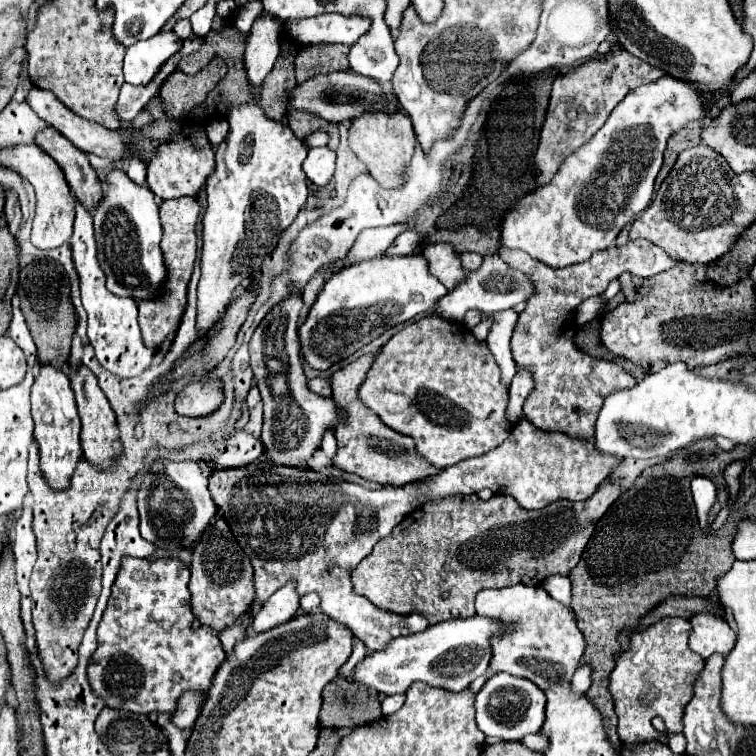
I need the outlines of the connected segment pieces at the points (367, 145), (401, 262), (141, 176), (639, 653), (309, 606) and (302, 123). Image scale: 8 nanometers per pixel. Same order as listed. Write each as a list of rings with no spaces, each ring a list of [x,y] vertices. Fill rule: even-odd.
[[[397,112],[391,118],[383,114],[363,114],[351,122],[349,128],[349,144],[357,158],[367,166],[369,174],[383,186],[383,188],[401,188],[405,184],[405,168],[411,162],[415,152],[417,140],[415,130],[407,114]]]
[[[409,254],[409,256],[379,256],[371,260],[363,260],[343,268],[341,272],[333,274],[323,290],[319,292],[309,316],[299,326],[299,340],[303,358],[315,370],[329,370],[331,364],[349,358],[353,352],[369,344],[371,340],[379,338],[385,330],[393,328],[395,324],[407,322],[419,314],[433,314],[437,300],[448,293],[445,286],[429,274],[429,260],[423,254]]]
[[[129,160],[127,170],[125,170],[125,174],[127,174],[135,184],[139,184],[139,186],[147,186],[147,182],[145,182],[145,172],[147,172],[145,164],[139,164],[137,160]]]
[[[661,620],[659,624],[649,626],[643,632],[635,632],[631,634],[631,648],[627,652],[623,652],[615,664],[615,670],[611,672],[611,696],[615,700],[615,712],[619,714],[619,740],[621,744],[643,744],[643,742],[661,742],[667,744],[669,742],[669,734],[679,734],[683,732],[683,710],[685,706],[691,702],[693,698],[693,684],[701,672],[701,668],[705,666],[705,660],[691,652],[691,648],[687,646],[691,634],[691,624],[689,620]],[[659,716],[665,720],[667,730],[665,732],[657,732],[651,724],[651,720]]]
[[[311,592],[311,594],[305,594],[301,598],[301,608],[303,608],[304,613],[311,613],[319,610],[321,598],[319,594]]]
[[[287,108],[287,120],[289,120],[289,128],[301,140],[305,140],[305,136],[315,132],[315,130],[325,130],[331,136],[329,148],[337,150],[337,146],[339,146],[339,130],[337,130],[337,126],[333,122],[327,122],[327,120],[311,114],[311,112],[295,110],[295,108]]]

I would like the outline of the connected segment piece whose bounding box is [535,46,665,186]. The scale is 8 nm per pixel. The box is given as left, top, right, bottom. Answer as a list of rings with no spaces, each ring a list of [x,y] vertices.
[[[613,46],[613,50],[603,60],[591,60],[571,70],[569,74],[559,76],[553,82],[547,118],[545,118],[539,148],[535,154],[535,168],[539,170],[537,184],[543,186],[551,182],[561,162],[569,154],[573,154],[579,146],[583,146],[583,142],[587,142],[605,124],[611,110],[625,98],[625,94],[631,88],[659,80],[661,76],[665,76],[663,70],[627,54],[617,46]]]

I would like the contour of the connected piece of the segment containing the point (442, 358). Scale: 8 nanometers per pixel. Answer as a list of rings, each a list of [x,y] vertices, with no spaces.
[[[425,316],[407,324],[381,348],[359,390],[359,398],[389,428],[411,436],[417,444],[417,452],[439,468],[453,466],[461,460],[481,456],[497,448],[515,428],[515,424],[507,420],[509,390],[501,384],[501,370],[487,344],[477,342],[471,330],[463,328],[463,324],[449,322],[439,316]]]

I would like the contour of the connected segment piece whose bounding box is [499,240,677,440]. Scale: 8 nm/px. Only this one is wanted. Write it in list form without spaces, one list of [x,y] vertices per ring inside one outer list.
[[[647,240],[627,242],[623,246],[609,246],[607,250],[595,252],[589,260],[567,268],[547,268],[527,256],[527,252],[511,250],[501,246],[499,256],[511,268],[517,268],[535,280],[537,292],[527,300],[527,308],[519,316],[519,324],[511,338],[513,358],[517,368],[529,368],[535,376],[535,388],[523,404],[523,412],[531,424],[541,430],[563,432],[571,438],[591,440],[595,434],[595,420],[603,406],[605,396],[617,390],[631,388],[633,376],[615,362],[597,360],[573,344],[575,334],[575,310],[577,306],[595,294],[601,294],[613,278],[629,272],[637,278],[651,278],[659,272],[673,268],[677,262],[655,244]]]

